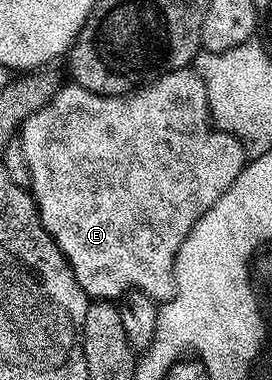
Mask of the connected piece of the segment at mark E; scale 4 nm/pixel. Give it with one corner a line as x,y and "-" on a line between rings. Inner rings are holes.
192,67
161,73
122,97
98,95
94,91
86,91
75,83
61,84
60,90
54,95
54,99
50,99
50,103
46,103
46,107
34,111
24,120
18,134
18,144
28,164
30,192
36,200
36,210
42,227
54,239
54,243
68,261
78,287
82,287
82,291
89,299
102,301
119,299
132,289
150,295
158,303
171,299
173,293
177,292
176,256
186,235
190,235
194,223
198,223
198,219
202,219
202,215
206,215
206,211
210,211
210,207
214,207
214,203
218,203
218,199
226,195
226,191
232,186
234,179
238,179
246,164
244,144
234,135
224,133
212,124
206,83
200,78
199,72

